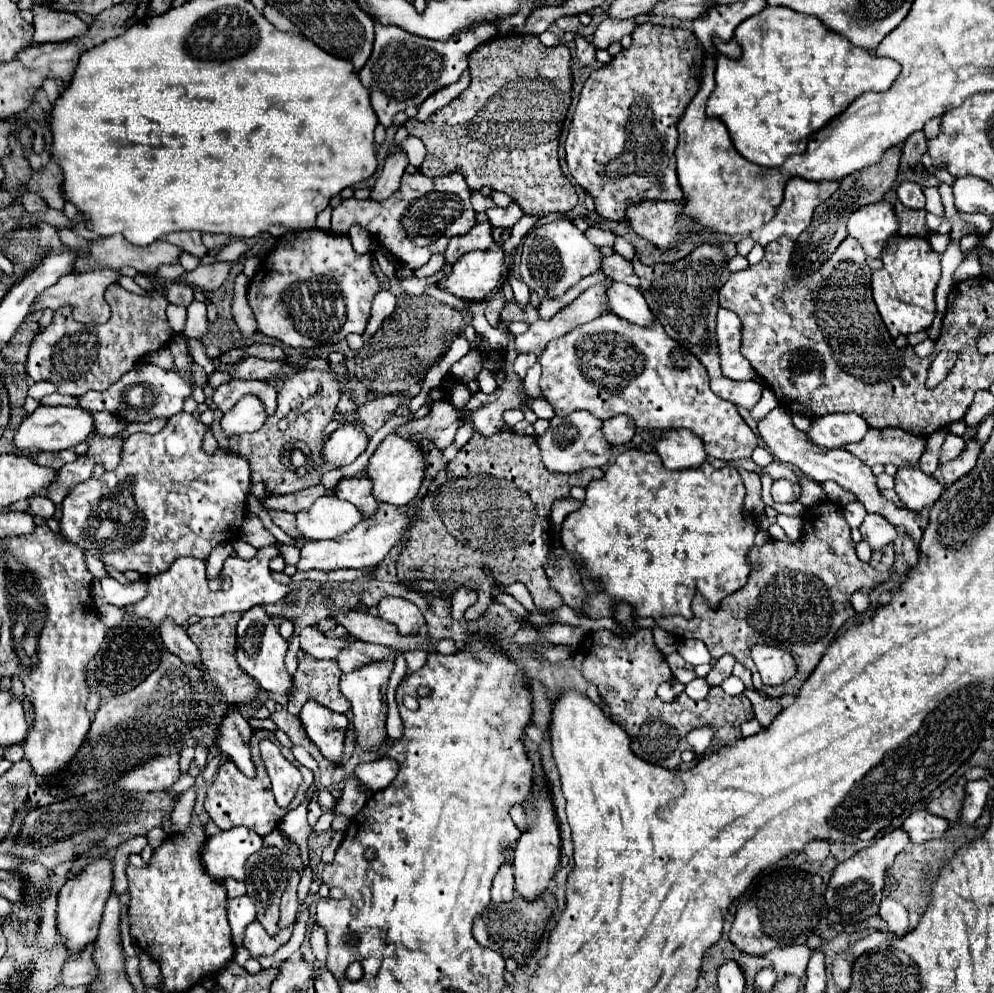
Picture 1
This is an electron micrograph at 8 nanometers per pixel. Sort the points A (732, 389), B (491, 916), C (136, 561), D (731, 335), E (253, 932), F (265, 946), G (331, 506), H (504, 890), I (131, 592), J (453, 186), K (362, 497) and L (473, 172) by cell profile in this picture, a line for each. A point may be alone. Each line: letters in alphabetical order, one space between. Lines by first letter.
A
B
C
D
E F
G
H
I
J
K
L

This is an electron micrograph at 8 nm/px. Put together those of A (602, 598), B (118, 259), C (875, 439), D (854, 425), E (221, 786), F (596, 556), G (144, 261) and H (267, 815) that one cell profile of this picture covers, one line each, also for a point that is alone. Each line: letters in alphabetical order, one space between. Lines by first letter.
A F
B G
C
D
E H

